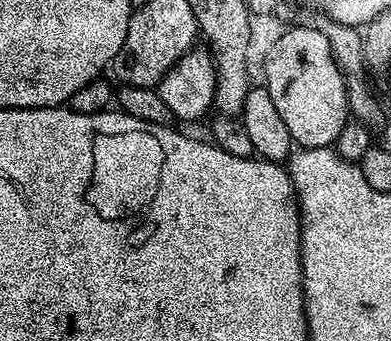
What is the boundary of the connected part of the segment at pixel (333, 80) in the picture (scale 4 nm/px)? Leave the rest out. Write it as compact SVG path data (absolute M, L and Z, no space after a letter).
M308 24L289 27L266 60L266 83L275 108L294 142L303 149L324 149L336 142L339 131L350 120L346 74L333 55L327 35Z

